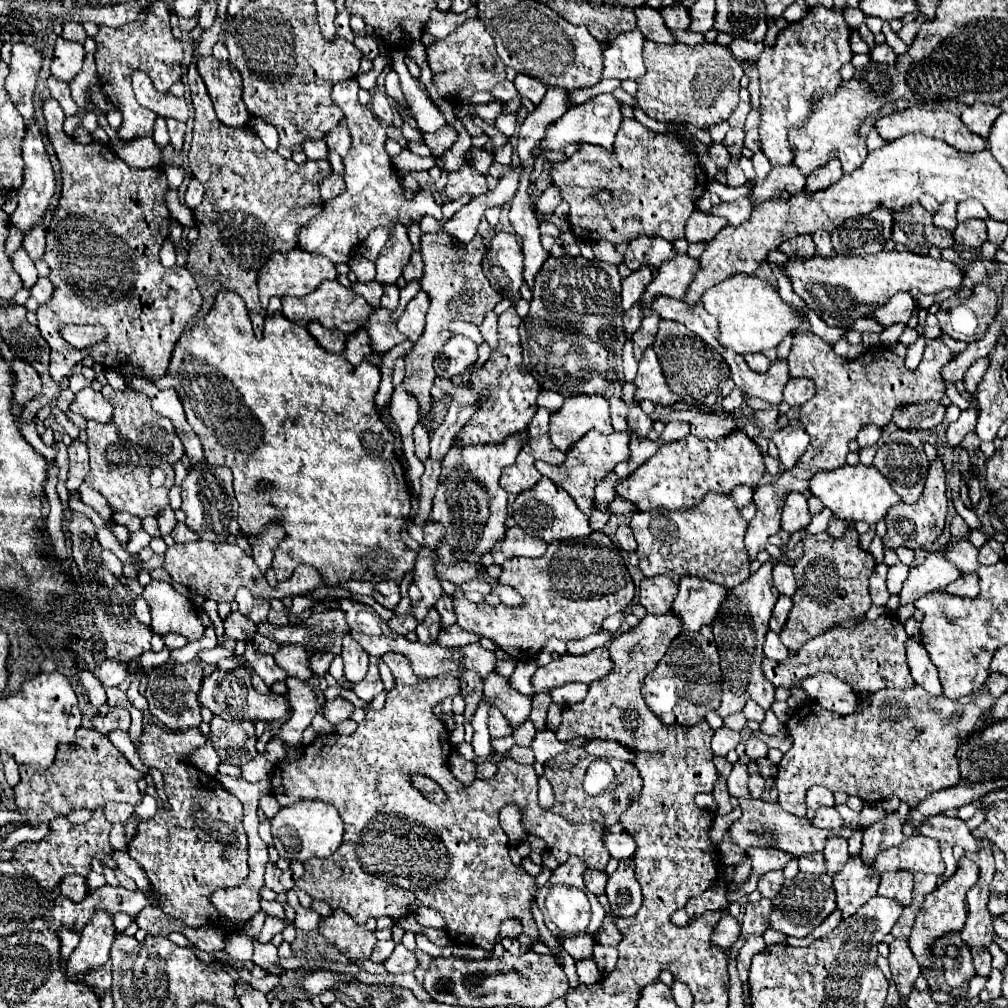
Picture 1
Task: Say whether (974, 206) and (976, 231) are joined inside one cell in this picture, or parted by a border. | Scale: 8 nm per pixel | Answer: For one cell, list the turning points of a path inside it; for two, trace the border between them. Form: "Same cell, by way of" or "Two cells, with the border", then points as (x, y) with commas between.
Two cells, with the border (957, 223), (967, 222), (971, 219), (980, 219), (985, 221)

